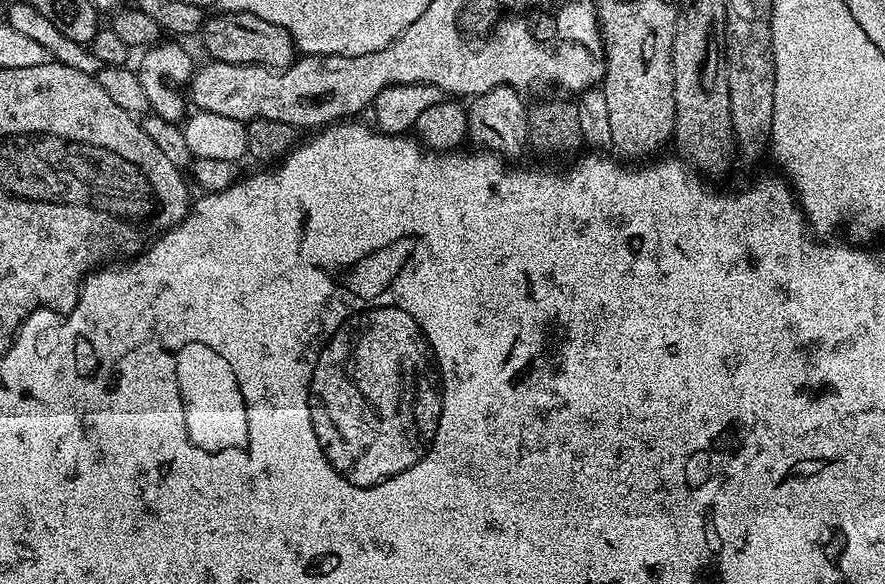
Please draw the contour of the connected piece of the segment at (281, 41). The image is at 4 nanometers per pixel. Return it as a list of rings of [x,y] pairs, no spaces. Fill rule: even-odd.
[[[224,12],[220,16],[209,15],[202,29],[204,48],[217,64],[261,64],[267,68],[288,68],[297,59],[298,49],[292,36],[282,26],[274,22],[266,22],[266,18],[258,18],[249,12]]]

